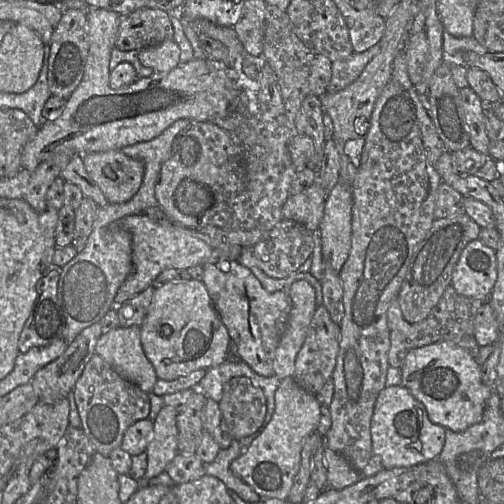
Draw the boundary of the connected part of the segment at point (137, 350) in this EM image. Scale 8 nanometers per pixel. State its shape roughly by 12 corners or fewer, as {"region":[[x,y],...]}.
{"region":[[139,326],[102,333],[95,353],[146,393],[158,377]]}

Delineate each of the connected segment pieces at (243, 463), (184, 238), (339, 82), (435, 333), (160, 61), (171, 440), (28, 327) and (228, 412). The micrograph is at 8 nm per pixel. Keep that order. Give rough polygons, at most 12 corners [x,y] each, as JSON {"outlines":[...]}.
{"outlines":[[[281,379],[262,433],[231,471],[287,500],[321,404]],[[128,215],[133,269],[121,305],[167,268],[216,264],[224,272],[239,245],[212,247],[188,227]],[[380,43],[334,61],[327,92],[356,81],[380,52]],[[451,284],[425,319],[387,310],[389,365],[409,351],[452,342],[476,358],[474,319],[483,302]],[[172,39],[139,50],[139,61],[155,72],[180,64]],[[175,408],[153,421],[145,451],[146,480],[165,471],[179,453]],[[61,268],[39,282],[40,294],[19,337],[20,353],[63,339],[58,302]],[[256,382],[226,383],[219,407],[240,440],[263,424],[267,400]]]}

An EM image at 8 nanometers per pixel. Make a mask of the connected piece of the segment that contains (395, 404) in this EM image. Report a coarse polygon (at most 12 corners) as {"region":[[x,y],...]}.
{"region":[[385,386],[371,419],[384,469],[437,460],[445,430],[406,387]]}

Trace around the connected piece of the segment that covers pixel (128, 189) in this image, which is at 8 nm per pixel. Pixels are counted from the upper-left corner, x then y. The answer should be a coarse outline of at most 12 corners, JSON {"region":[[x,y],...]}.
{"region":[[121,150],[85,154],[109,203],[128,202],[145,166]]}

